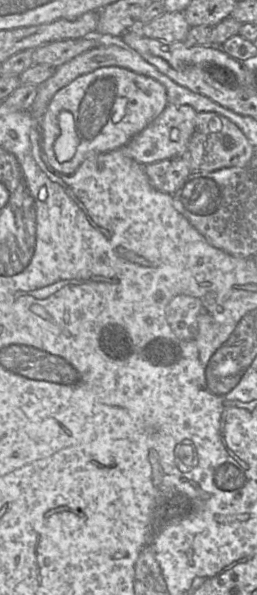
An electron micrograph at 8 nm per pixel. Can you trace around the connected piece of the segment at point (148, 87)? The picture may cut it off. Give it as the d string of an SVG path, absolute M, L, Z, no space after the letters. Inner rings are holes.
M108 66L83 74L61 88L39 120L43 154L51 168L73 174L91 152L122 148L167 107L166 88L157 80L126 68ZM60 143L75 147L72 158L62 157Z

